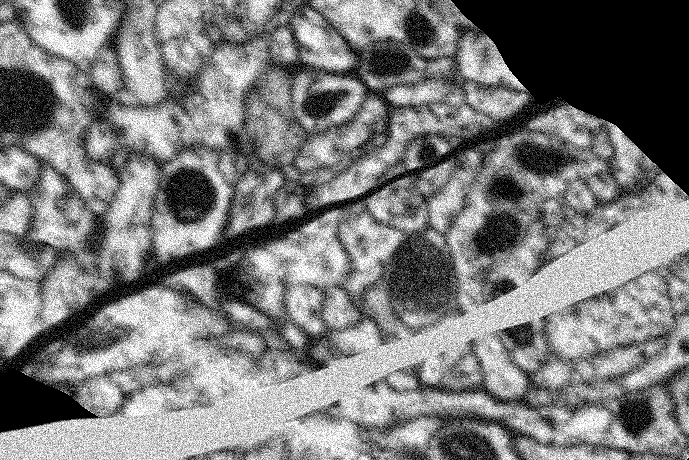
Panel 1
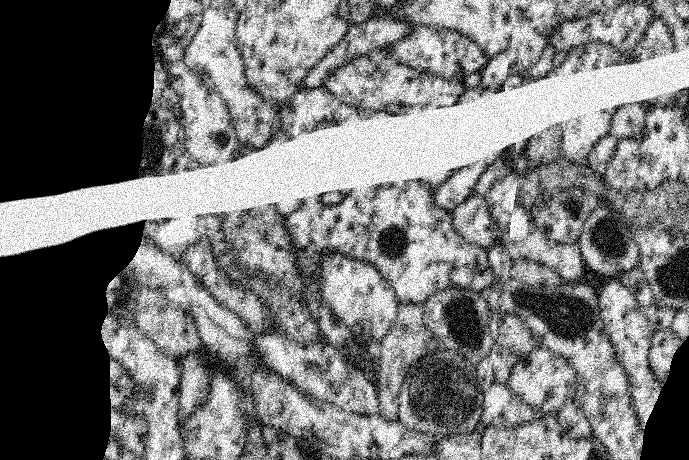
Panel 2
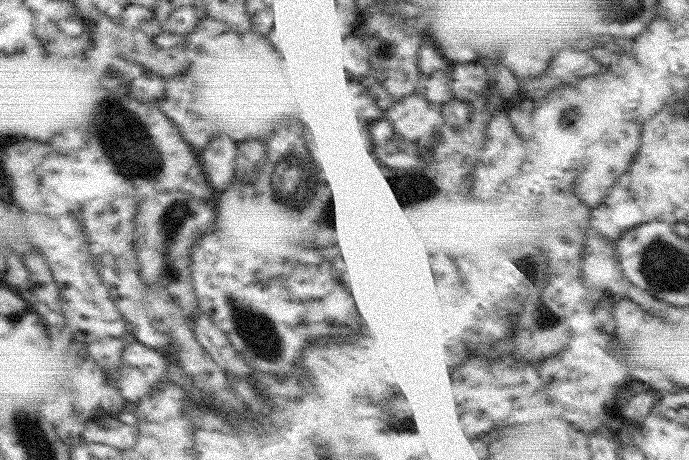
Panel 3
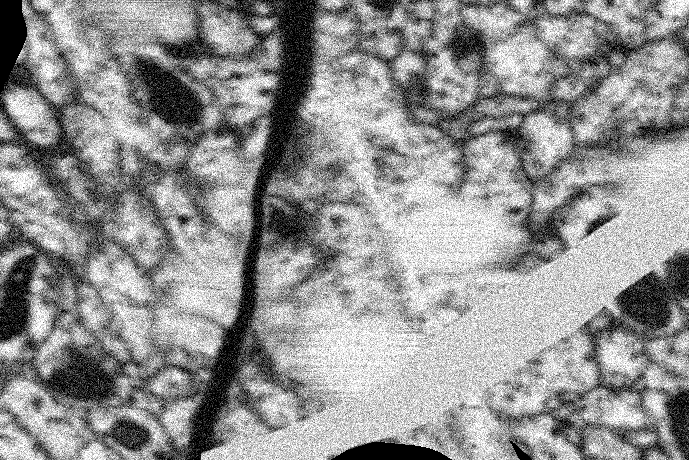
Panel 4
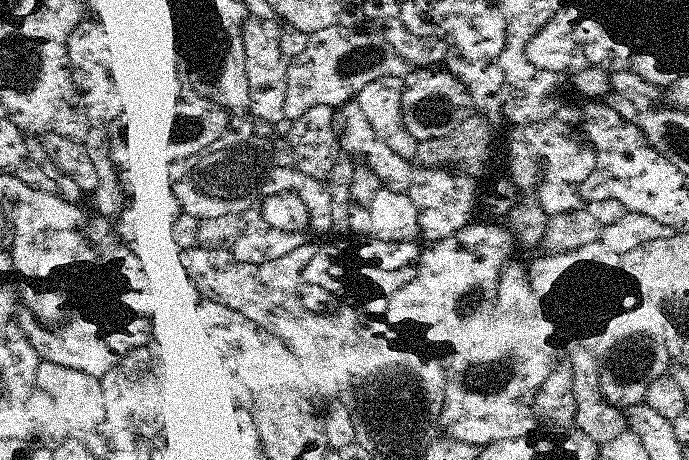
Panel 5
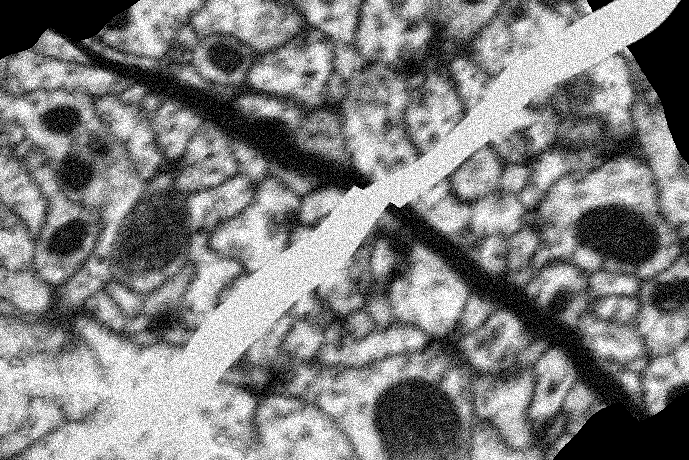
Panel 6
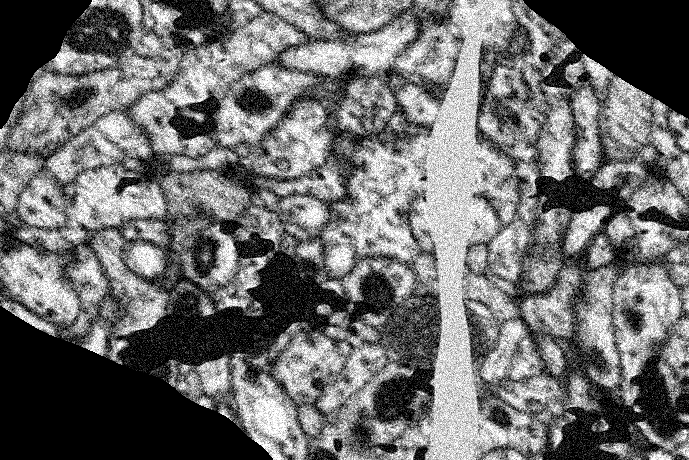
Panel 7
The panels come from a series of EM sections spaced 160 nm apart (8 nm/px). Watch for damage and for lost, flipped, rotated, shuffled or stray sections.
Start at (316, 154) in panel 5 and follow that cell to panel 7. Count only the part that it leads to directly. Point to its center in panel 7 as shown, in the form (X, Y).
(342, 321)

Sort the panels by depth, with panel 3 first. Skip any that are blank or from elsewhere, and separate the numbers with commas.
3, 4, 2, 7, 1, 6, 5

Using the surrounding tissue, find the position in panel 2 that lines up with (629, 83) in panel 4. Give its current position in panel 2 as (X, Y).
(545, 22)

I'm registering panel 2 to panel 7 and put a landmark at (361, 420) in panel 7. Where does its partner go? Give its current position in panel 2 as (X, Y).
(538, 455)

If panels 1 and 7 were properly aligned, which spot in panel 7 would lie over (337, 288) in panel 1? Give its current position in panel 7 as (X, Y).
(429, 251)

